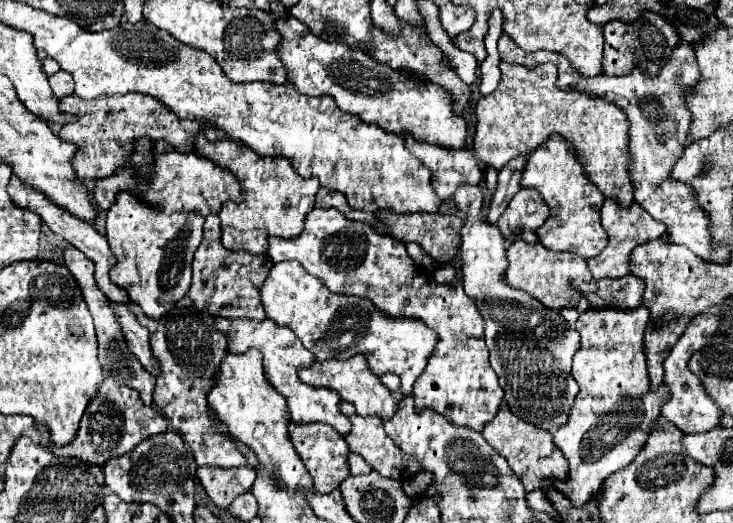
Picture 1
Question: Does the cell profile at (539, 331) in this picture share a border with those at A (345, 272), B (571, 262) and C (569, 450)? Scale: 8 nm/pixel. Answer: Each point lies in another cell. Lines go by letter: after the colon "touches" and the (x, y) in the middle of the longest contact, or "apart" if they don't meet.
A: touches (484, 337)
B: touches (519, 288)
C: touches (573, 379)

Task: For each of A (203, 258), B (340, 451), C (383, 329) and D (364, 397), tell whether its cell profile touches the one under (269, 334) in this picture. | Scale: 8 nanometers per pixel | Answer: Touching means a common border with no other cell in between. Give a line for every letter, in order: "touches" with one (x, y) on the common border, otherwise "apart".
A: touches (240, 318)
B: touches (319, 422)
C: touches (295, 335)
D: touches (314, 385)

